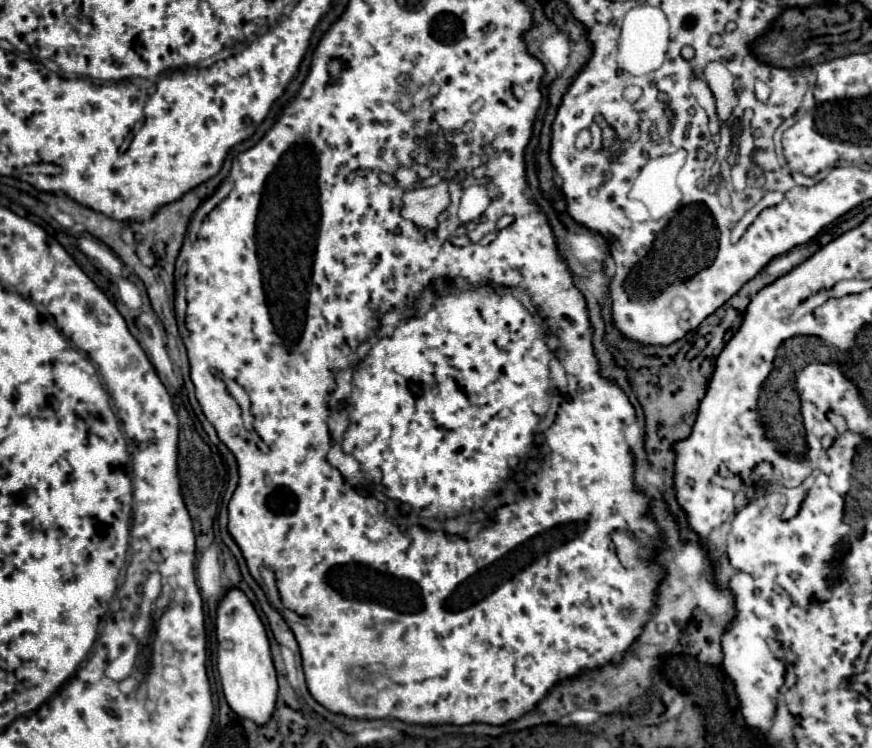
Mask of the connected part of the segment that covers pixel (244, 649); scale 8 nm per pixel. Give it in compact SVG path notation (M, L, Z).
M233 588L221 600L217 608L217 670L221 676L223 694L229 708L239 716L253 720L257 726L265 726L275 710L277 700L277 676L271 660L269 640L263 622L259 620L249 598Z

